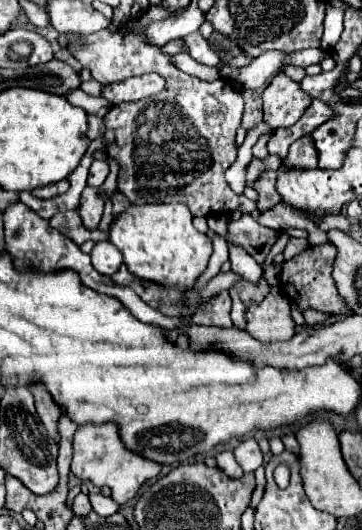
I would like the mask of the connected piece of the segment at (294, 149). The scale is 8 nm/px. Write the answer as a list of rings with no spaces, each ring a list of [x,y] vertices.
[[[305,136],[305,140],[297,140],[291,144],[287,158],[283,160],[285,170],[307,170],[315,168],[315,148],[311,144],[311,136]]]

